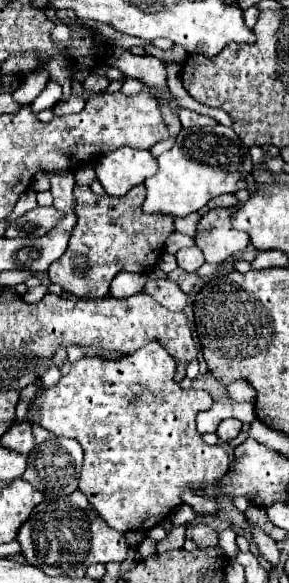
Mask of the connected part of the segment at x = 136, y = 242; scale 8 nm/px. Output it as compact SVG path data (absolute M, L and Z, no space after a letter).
M144 184L134 186L120 198L98 196L90 186L74 186L74 196L78 222L72 230L66 254L48 268L48 276L54 284L60 284L78 298L104 298L118 272L146 272L156 266L166 238L174 232L174 222L172 216L142 212L146 198Z

